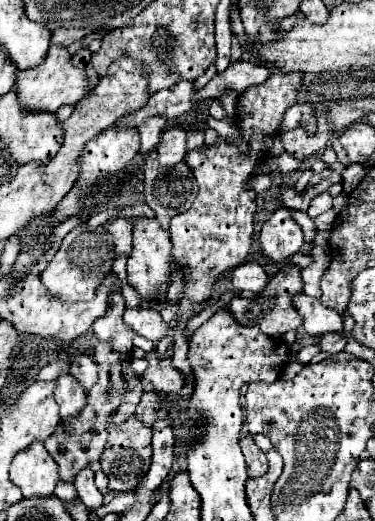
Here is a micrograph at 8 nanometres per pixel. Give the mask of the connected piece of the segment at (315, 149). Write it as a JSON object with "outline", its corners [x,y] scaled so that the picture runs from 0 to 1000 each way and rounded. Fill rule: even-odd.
{"outline":[[[848,200],[848,207],[853,207],[859,226],[848,230],[848,253],[837,261],[821,261],[805,246],[784,246],[747,257],[757,288],[779,296],[789,307],[821,307],[821,303],[848,299],[880,276],[880,265],[891,261],[869,230],[875,219],[864,219],[864,200]]]}

